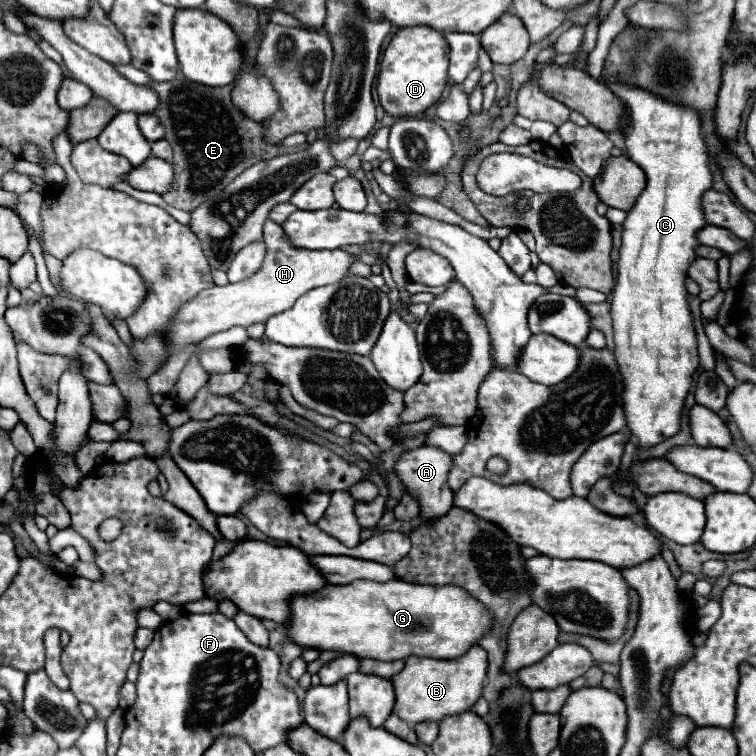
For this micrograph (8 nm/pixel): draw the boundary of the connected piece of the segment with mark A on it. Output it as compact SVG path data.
M423 446L423 448L417 448L417 450L409 450L395 464L395 470L397 470L399 478L403 480L403 484L419 500L421 514L423 514L425 520L433 520L437 516L443 516L453 504L453 490L447 484L447 476L449 476L451 466L453 466L453 458L445 450L433 448L433 446Z

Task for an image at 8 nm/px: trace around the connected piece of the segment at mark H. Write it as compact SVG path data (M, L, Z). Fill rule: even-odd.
M271 220L265 222L263 238L267 246L267 256L257 274L237 284L213 286L209 290L203 290L195 300L185 304L183 310L175 316L175 322L169 328L169 336L153 336L145 340L145 344L135 340L133 358L137 360L137 374L141 378L149 378L151 374L155 374L175 350L183 348L189 342L201 342L203 338L227 330L231 326L249 326L255 322L267 322L269 316L283 312L285 308L291 308L293 302L305 292L319 286L341 282L351 274L351 266L357 262L357 256L345 250L297 248L295 244L289 242L283 228L279 224L273 224Z

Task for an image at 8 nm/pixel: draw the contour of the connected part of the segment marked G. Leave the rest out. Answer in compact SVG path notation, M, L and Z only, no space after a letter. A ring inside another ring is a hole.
M391 580L389 584L345 584L345 586L325 586L321 592L293 598L291 602L291 622L289 638L301 646L313 646L319 650L341 650L355 656L375 658L375 660L405 660L407 656L427 656L427 658L459 658L471 646L493 630L495 618L479 600L475 600L467 590L445 584L409 584L403 580Z

